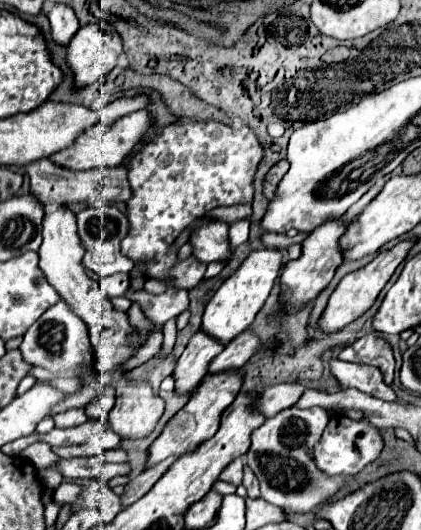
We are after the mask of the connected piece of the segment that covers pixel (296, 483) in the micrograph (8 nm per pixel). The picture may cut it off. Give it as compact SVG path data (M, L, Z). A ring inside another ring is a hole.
M319 407L283 409L275 417L267 419L259 429L255 429L255 433L251 435L251 449L247 451L245 459L259 479L261 497L265 501L281 509L311 513L323 507L343 485L355 479L345 475L331 477L315 465L313 453L315 445L321 439L323 429L325 429L325 411Z

